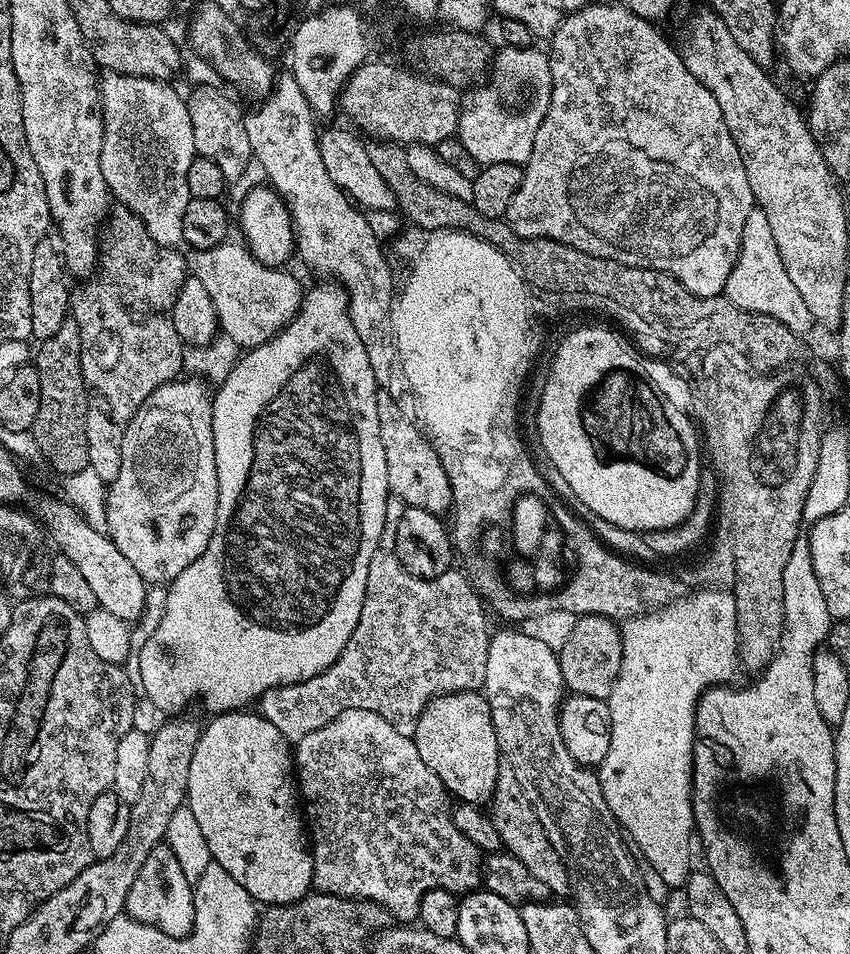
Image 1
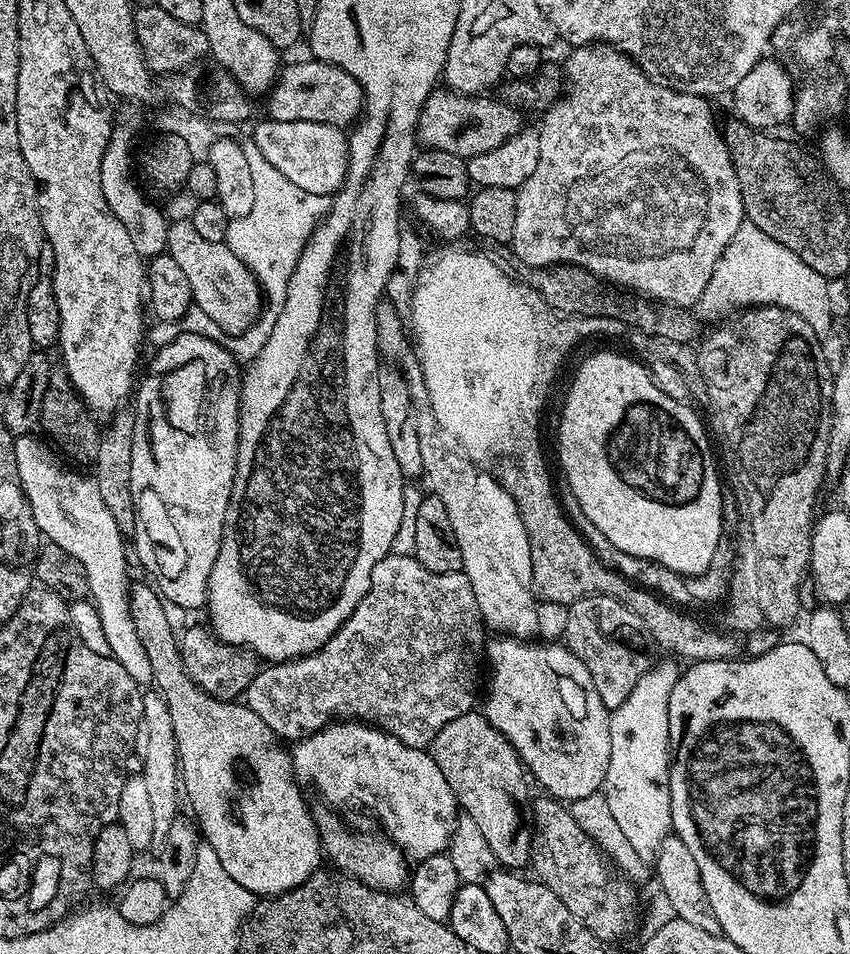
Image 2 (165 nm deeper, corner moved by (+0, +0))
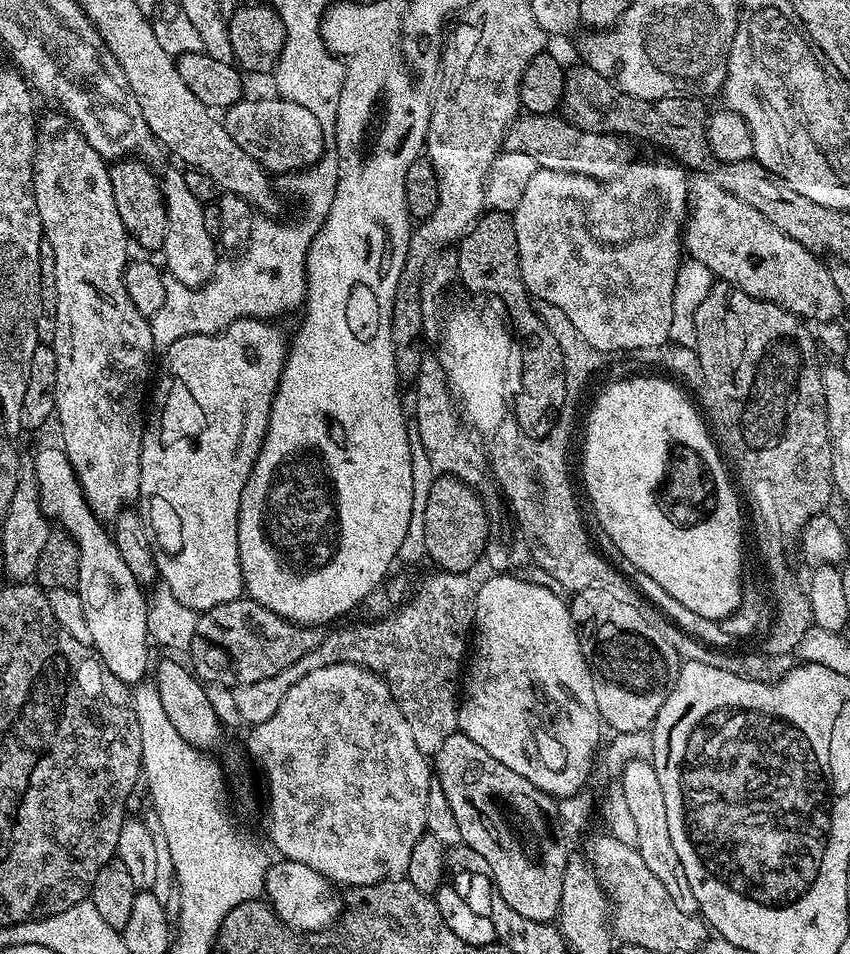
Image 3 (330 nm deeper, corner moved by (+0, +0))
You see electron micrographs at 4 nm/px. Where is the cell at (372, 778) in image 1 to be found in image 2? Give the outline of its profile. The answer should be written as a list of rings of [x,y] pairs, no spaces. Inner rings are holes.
[[[328,812],[319,813],[318,827],[323,855],[327,859],[329,856],[339,871],[347,872],[349,876],[358,878],[362,883],[383,892],[399,892],[409,883],[409,861],[387,835],[363,836],[360,832],[351,832],[350,829],[340,825],[338,817],[331,816]]]

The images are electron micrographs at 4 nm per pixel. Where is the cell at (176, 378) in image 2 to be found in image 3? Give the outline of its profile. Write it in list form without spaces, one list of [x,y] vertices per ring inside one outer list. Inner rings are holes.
[[[235,320],[229,328],[210,336],[187,336],[178,338],[163,353],[164,373],[160,381],[155,381],[156,405],[151,405],[150,415],[146,420],[144,437],[142,438],[142,450],[140,451],[140,496],[148,499],[148,512],[146,520],[150,525],[151,535],[157,549],[168,560],[157,559],[159,579],[169,588],[171,599],[177,600],[187,608],[193,608],[197,614],[210,610],[214,606],[222,606],[226,602],[234,602],[241,599],[244,592],[244,579],[240,569],[240,547],[238,546],[238,510],[242,502],[242,490],[252,473],[254,462],[260,453],[260,447],[264,441],[264,435],[268,429],[268,419],[272,403],[276,397],[276,388],[280,385],[280,375],[284,369],[284,357],[286,344],[280,341],[280,332],[275,323],[267,320]]]

